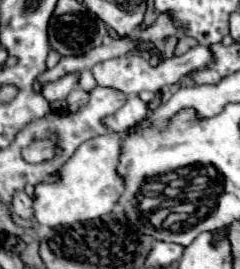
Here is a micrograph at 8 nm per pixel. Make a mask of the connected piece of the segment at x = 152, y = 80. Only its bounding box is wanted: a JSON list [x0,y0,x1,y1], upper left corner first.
[92,47,212,95]

